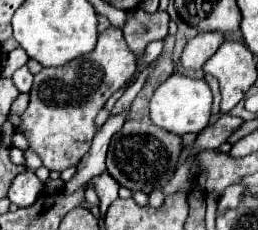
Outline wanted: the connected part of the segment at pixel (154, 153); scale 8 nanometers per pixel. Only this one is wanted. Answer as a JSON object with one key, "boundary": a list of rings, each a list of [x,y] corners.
{"boundary":[[[165,35],[163,39],[163,51],[157,57],[155,67],[151,69],[143,89],[139,91],[139,95],[135,97],[129,115],[125,117],[125,123],[121,127],[121,131],[117,135],[113,135],[111,143],[109,143],[109,155],[107,155],[107,173],[123,187],[131,189],[131,191],[143,191],[149,193],[157,187],[165,187],[169,183],[169,179],[173,177],[175,169],[177,169],[177,159],[179,153],[183,149],[181,145],[181,137],[171,135],[167,131],[163,131],[161,127],[155,127],[149,119],[149,99],[153,95],[153,91],[175,71],[171,53],[175,47],[175,35]]]}

